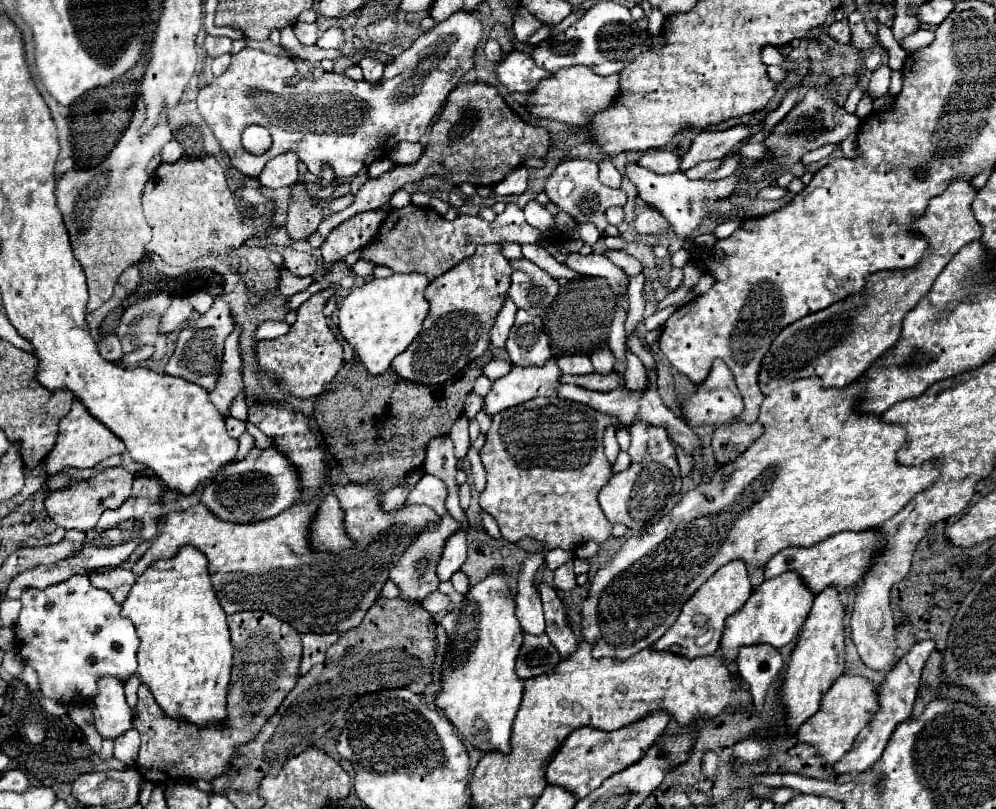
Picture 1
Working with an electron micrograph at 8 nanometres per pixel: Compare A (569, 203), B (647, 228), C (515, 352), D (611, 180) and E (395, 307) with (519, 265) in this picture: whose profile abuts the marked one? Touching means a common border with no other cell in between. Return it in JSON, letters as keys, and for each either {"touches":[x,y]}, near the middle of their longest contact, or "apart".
{"A":"apart","B":"apart","C":{"touches":[529,312]},"D":"apart","E":"apart"}

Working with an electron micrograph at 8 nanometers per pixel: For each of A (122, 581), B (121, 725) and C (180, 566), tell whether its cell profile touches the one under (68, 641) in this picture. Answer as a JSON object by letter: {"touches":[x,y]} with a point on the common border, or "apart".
{"A":{"touches":[103,589]},"B":{"touches":[97,685]},"C":{"touches":[136,633]}}

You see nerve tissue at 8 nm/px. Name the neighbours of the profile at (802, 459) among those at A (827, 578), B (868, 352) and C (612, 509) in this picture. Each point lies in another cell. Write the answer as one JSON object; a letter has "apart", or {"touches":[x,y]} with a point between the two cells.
{"A":{"touches":[817,543]},"B":{"touches":[811,376]},"C":{"touches":[656,522]}}

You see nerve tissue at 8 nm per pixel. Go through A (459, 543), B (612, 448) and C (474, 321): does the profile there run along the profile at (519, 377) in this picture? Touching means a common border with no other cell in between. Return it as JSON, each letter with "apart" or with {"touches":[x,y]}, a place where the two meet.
{"A":"apart","B":"apart","C":"apart"}

